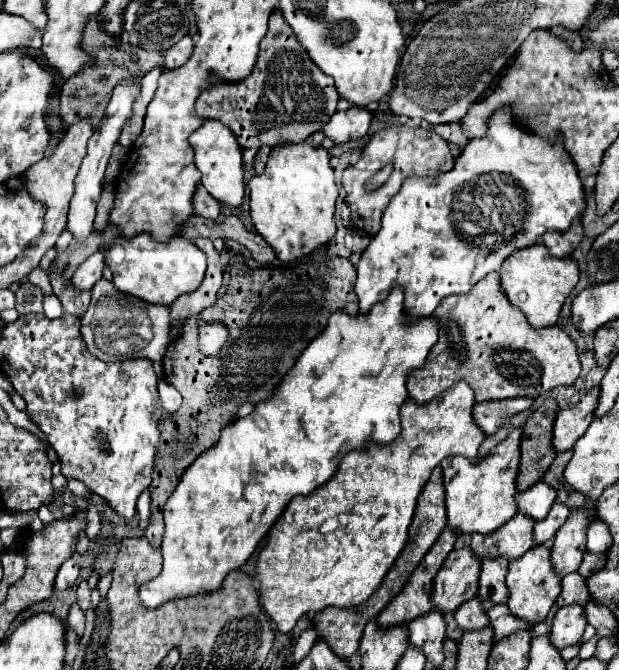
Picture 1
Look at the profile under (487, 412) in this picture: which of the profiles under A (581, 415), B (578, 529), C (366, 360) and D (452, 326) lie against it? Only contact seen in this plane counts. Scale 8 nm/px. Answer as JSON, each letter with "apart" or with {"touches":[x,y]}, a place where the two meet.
{"A":"apart","B":"apart","C":"apart","D":{"touches":[497,400]}}

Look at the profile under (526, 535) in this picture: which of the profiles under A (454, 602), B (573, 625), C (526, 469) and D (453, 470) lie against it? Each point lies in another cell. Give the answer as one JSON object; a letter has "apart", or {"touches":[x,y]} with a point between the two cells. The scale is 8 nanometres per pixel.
{"A":{"touches":[474,554]},"B":"apart","C":"apart","D":{"touches":[495,529]}}

